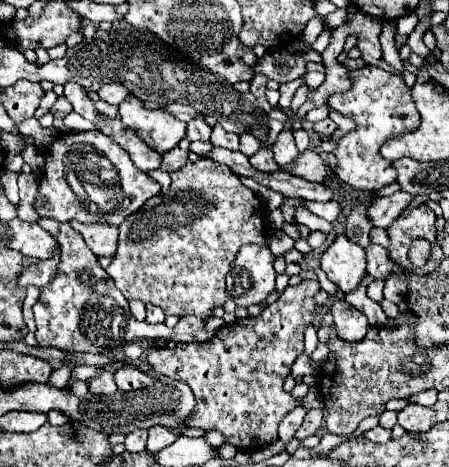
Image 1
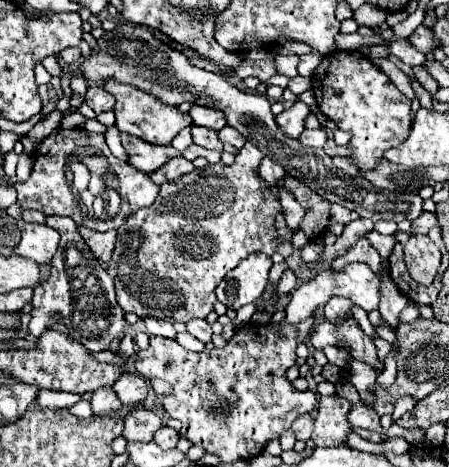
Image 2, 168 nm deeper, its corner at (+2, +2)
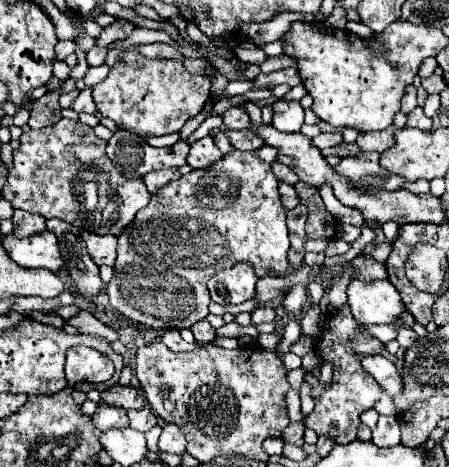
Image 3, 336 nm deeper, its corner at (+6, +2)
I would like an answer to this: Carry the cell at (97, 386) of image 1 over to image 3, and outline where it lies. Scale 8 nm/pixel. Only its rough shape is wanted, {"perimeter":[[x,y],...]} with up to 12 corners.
{"perimeter":[[101,404],[93,424],[101,432],[129,426],[125,410]]}

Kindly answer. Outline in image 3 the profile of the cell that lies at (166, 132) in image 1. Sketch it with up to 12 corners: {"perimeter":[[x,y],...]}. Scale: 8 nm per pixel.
{"perimeter":[[119,56],[93,88],[139,136],[179,132],[211,96],[181,60]]}

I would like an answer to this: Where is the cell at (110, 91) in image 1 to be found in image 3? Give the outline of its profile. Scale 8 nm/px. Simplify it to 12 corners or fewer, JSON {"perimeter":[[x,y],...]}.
{"perimeter":[[91,88],[77,94],[71,108],[75,112],[97,114]]}

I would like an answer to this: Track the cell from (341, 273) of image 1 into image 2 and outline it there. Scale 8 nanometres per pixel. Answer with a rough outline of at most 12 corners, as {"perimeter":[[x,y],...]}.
{"perimeter":[[371,266],[327,268],[291,292],[289,324],[305,320],[331,296],[371,312],[379,280]]}

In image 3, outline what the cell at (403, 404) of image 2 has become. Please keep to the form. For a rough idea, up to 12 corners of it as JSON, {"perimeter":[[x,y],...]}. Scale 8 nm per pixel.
{"perimeter":[[379,415],[373,428],[377,446],[399,444],[396,416]]}

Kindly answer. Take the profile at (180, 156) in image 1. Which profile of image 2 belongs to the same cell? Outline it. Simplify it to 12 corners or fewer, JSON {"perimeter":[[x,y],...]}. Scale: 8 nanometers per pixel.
{"perimeter":[[183,156],[171,158],[151,174],[155,184],[179,178],[195,168]]}

